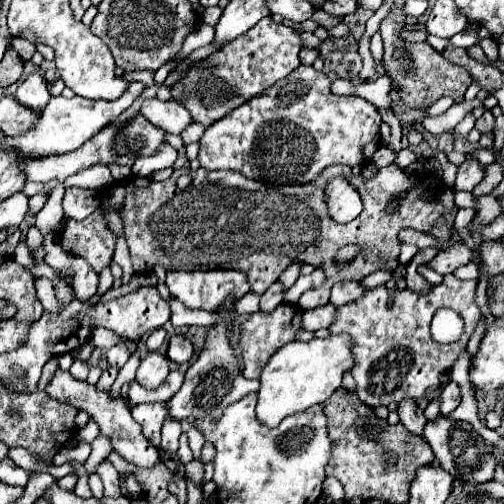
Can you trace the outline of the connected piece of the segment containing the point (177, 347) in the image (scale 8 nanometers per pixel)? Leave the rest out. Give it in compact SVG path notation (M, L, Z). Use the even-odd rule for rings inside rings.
M173 335L169 341L169 349L167 349L167 357L175 363L187 363L193 357L193 345L189 339L185 339L183 335Z

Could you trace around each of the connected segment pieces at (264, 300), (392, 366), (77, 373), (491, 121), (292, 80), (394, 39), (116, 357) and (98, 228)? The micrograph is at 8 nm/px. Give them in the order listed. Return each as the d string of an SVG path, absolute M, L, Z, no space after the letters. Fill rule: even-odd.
M275 281L263 295L261 295L261 311L273 311L283 301L285 289L281 281Z
M447 273L447 275L443 275L443 283L433 285L429 293L417 293L417 291L411 291L407 287L389 291L385 285L377 285L373 289L367 289L361 299L339 307L337 323L333 323L333 327L329 327L329 331L333 335L347 333L351 337L351 351L353 351L353 361L355 361L351 373L353 373L353 379L357 383L359 399L363 403L369 403L369 407L379 407L379 405L399 403L405 397L421 399L427 393L439 391L441 389L439 377L445 375L455 365L459 355L465 351L467 341L473 335L475 327L483 319L481 307L475 301L475 291L477 291L477 279L463 281L463 279L457 279L453 273ZM439 307L449 307L453 311L457 311L465 319L465 331L463 331L459 341L447 343L447 345L433 341L433 337L429 333L429 325L431 325L433 313Z
M73 351L73 365L71 365L71 375L77 379L87 379L89 373L89 361L79 359L79 351Z
M487 109L487 111L483 113L483 117L479 117L479 119L475 121L475 127L479 129L481 135L493 135L493 129L495 129L495 117L493 117L493 113Z
M301 65L257 99L243 103L237 111L225 115L225 119L213 123L213 127L207 127L199 141L199 163L207 171L229 169L269 185L307 185L331 165L347 165L351 169L367 165L379 149L379 125L381 113L375 105L357 95L335 95L331 91L331 79L323 71Z
M391 15L381 22L379 32L383 39L383 65L387 75L399 85L397 97L403 105L411 109L425 109L441 97L451 97L455 103L463 101L471 79L465 67L449 63L441 53L437 53L429 43L407 43L401 39L405 23L389 22L395 20Z
M121 337L121 341L117 345L113 345L111 349L107 349L107 359L109 359L109 365L115 365L115 367L123 367L125 361L129 359L129 343L133 343L131 339L125 339Z
M97 207L83 221L65 219L59 241L66 252L87 259L97 273L101 273L113 261L115 233L107 227L103 207Z

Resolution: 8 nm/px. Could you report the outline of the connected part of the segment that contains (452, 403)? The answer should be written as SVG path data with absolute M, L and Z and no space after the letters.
M453 381L447 383L445 389L441 391L441 411L449 415L459 405L459 399L461 399L461 387Z

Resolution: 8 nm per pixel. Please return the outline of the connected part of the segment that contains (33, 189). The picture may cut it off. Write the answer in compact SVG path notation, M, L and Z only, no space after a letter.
M47 181L47 183L36 183L36 182L26 182L25 187L23 187L23 193L27 197L33 197L37 193L51 193L55 187L59 185L59 181Z

